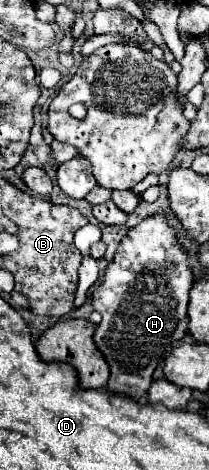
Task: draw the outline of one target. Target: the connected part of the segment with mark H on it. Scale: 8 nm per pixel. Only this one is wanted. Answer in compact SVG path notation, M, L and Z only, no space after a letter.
M163 214L143 220L123 236L113 262L109 262L105 270L105 280L93 292L93 308L103 316L95 330L95 344L105 354L111 368L107 390L127 394L135 400L141 400L147 394L153 370L163 360L171 344L177 344L187 334L187 304L191 286L193 276L187 264L187 252L179 246L175 230L165 222Z

